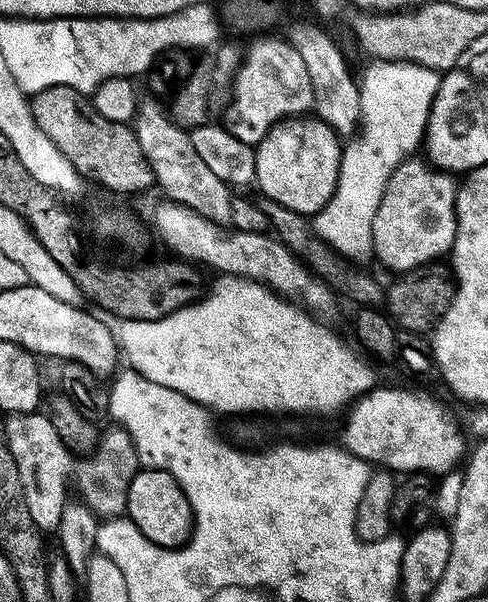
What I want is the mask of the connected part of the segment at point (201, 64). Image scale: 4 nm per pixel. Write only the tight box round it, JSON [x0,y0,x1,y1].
[168,40,243,128]

